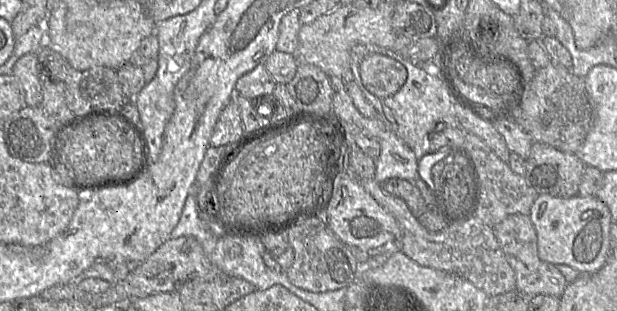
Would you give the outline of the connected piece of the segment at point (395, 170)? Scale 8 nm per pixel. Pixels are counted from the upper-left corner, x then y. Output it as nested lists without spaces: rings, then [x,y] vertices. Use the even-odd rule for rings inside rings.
[[[395,133],[380,139],[380,155],[375,161],[374,180],[383,183],[391,178],[404,179],[420,191],[427,210],[437,211],[436,195],[418,174],[418,159],[415,153]]]

